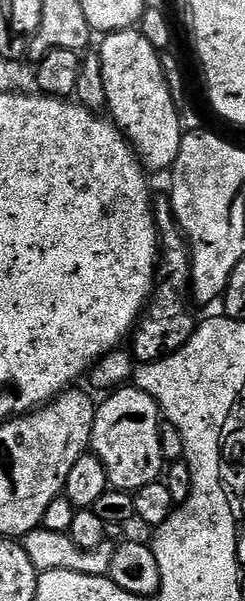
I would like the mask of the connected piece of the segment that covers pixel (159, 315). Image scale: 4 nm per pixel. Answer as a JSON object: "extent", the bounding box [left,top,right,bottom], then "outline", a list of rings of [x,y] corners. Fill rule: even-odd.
{"extent":[129,199,197,365],"outline":[[[163,199],[163,202],[155,205],[155,222],[159,225],[161,238],[157,284],[151,295],[149,312],[140,317],[139,324],[135,326],[129,338],[130,352],[136,362],[144,365],[157,363],[185,347],[185,343],[189,343],[189,339],[194,335],[197,324],[197,316],[195,317],[194,311],[191,310],[191,247],[175,220],[175,214],[171,212],[170,200]]]}

